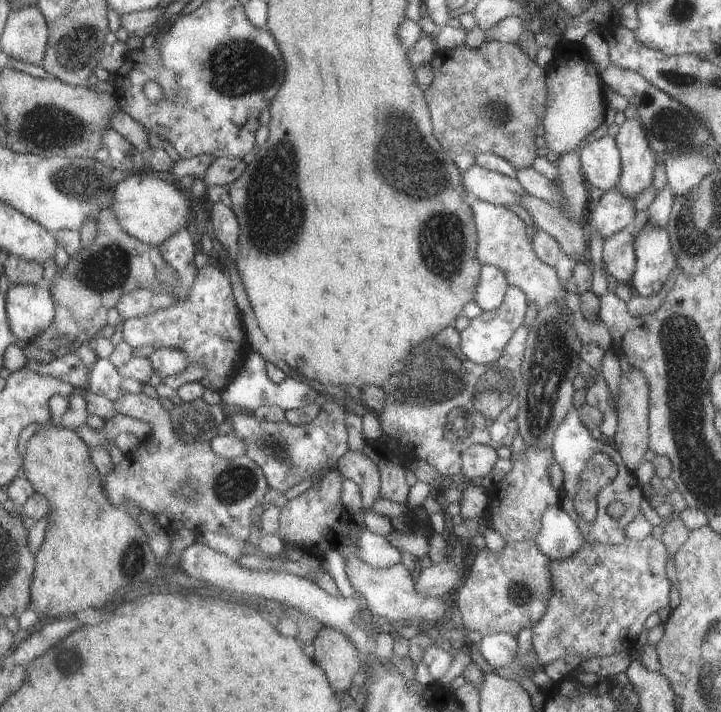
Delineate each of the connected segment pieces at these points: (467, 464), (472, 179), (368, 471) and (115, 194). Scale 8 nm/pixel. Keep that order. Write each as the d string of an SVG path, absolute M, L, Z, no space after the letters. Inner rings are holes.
M469 445L460 454L460 472L471 480L477 482L491 470L493 463L498 459L495 449L487 445Z
M475 163L467 170L460 171L462 189L475 198L501 206L520 204L524 190L515 177L506 177L499 173L478 167Z
M345 451L336 462L336 470L342 478L349 478L359 489L360 500L365 507L378 497L379 475L375 463L363 451Z
M149 172L131 173L112 186L110 210L116 216L119 226L132 237L158 247L179 229L192 220L189 214L191 199L174 185L159 179Z

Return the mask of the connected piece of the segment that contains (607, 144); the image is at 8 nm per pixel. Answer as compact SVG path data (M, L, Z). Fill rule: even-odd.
M612 136L595 139L577 151L582 177L587 187L595 186L605 192L616 186L620 160Z

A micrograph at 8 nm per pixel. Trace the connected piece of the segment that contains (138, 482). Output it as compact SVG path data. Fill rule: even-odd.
M121 392L114 402L116 414L121 412L132 419L143 421L149 425L149 436L151 440L145 446L137 446L133 451L123 454L123 459L100 476L100 485L104 489L104 495L114 506L128 512L128 502L135 503L139 510L145 510L153 514L155 522L163 526L163 530L187 529L195 531L199 538L208 539L212 532L217 534L232 534L239 540L245 542L249 534L249 528L255 522L251 516L251 508L259 506L263 501L263 494L268 490L268 484L261 469L241 454L230 459L219 458L213 454L207 443L183 443L174 434L170 424L169 413L161 407L157 398L150 398L140 393ZM184 481L191 482L195 488L195 500L184 500L177 496L176 490L183 485Z

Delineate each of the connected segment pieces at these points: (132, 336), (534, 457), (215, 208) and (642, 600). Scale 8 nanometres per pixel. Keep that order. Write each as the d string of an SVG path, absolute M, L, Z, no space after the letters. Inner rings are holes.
M211 261L198 268L197 274L190 284L189 295L183 302L175 302L170 308L156 310L150 315L128 318L122 324L122 340L132 349L154 344L156 348L173 347L185 351L190 358L190 364L206 366L205 374L197 381L204 389L221 391L230 378L237 374L243 362L243 354L248 351L246 334L241 320L240 311L235 306L229 279L222 273L223 264Z
M526 445L522 458L512 462L511 470L503 479L493 483L486 490L488 508L485 523L500 534L503 542L532 539L540 529L540 518L549 506L557 505L560 500L559 490L554 490L548 483L548 466L553 463L551 449L542 449Z
M221 202L213 203L209 222L211 222L214 239L216 238L225 250L234 253L239 227L233 211Z
M651 535L642 538L641 540L634 541L623 537L620 543L615 543L614 545L606 545L603 543L595 542L585 542L578 548L576 553L570 555L566 559L549 559L549 580L550 580L550 595L547 599L546 609L543 616L530 628L531 631L531 646L533 646L533 654L535 654L535 660L539 662L542 669L544 670L544 664L552 663L554 660L563 659L565 656L575 656L579 657L606 657L615 654L616 652L631 652L637 644L636 636L641 632L642 629L646 628L646 623L649 614L652 612L657 612L660 608L668 604L667 594L669 592L670 581L665 575L665 564L669 562L671 558L667 552L667 549L663 546L660 540L656 540Z

